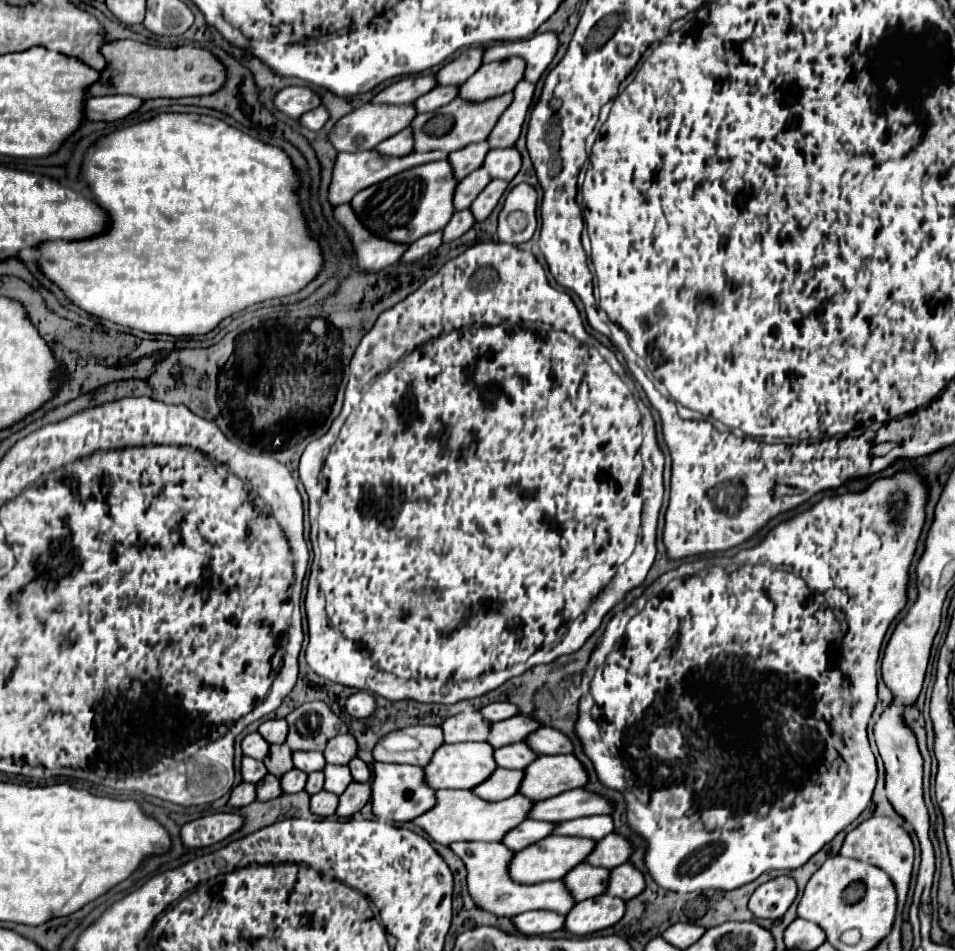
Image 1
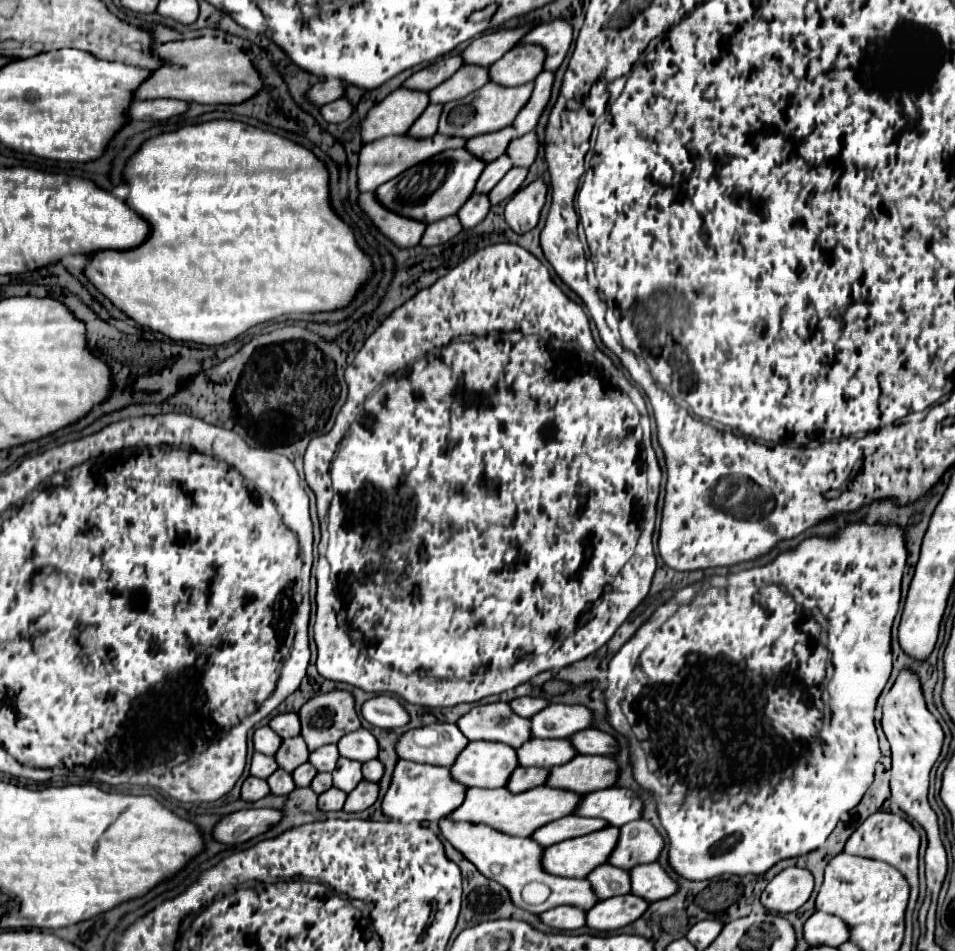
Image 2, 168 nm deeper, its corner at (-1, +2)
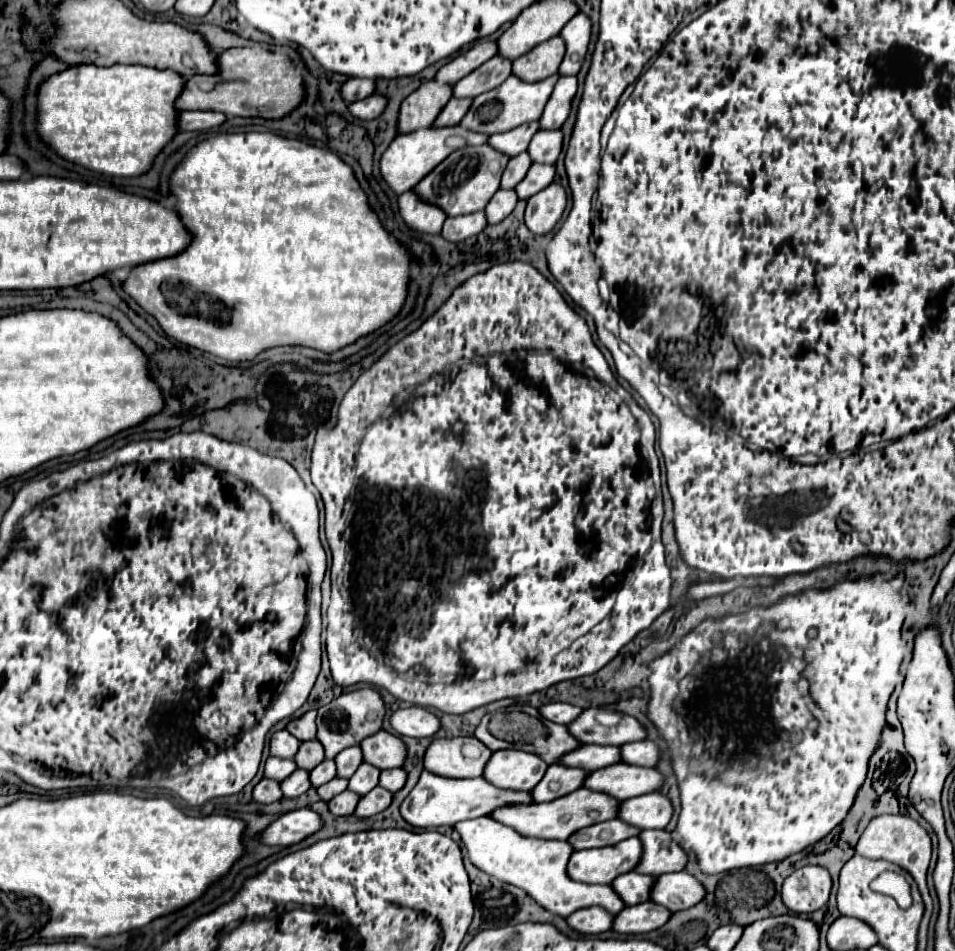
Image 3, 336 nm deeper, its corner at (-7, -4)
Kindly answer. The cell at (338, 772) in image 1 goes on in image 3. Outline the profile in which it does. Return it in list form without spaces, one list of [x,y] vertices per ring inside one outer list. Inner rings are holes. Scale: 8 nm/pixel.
[[[362,763],[356,769],[356,773],[348,779],[348,789],[358,795],[366,795],[368,791],[372,791],[378,785],[378,775],[380,775],[380,769],[376,769],[374,765]]]

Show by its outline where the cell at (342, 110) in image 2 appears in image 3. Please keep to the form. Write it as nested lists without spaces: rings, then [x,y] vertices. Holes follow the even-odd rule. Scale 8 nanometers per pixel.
[[[370,95],[366,99],[350,103],[348,109],[350,109],[352,117],[366,121],[366,119],[376,119],[384,111],[384,107],[386,107],[386,97],[382,97],[382,95]]]

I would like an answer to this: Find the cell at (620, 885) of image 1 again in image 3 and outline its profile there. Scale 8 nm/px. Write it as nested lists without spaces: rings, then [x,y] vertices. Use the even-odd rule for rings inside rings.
[[[680,871],[680,873],[664,873],[656,877],[650,899],[658,905],[664,905],[666,909],[682,911],[692,905],[696,905],[706,895],[702,883],[698,883],[692,875]]]

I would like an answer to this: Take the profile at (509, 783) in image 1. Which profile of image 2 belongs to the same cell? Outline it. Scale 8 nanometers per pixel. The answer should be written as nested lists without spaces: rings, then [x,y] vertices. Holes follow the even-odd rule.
[[[520,767],[512,773],[510,781],[508,781],[508,789],[512,793],[524,793],[526,789],[534,789],[546,783],[550,769],[542,769],[542,767]]]

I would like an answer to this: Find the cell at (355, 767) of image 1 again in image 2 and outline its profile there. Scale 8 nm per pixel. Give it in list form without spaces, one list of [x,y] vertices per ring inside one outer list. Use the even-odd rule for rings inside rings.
[[[378,759],[368,761],[368,763],[362,765],[362,773],[364,773],[364,779],[378,783],[382,779],[382,775],[384,775],[384,765]]]

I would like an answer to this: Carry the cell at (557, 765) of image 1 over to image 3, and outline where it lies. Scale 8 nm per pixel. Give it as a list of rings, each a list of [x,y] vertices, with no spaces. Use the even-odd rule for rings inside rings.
[[[614,763],[596,771],[590,771],[584,779],[584,787],[590,791],[606,793],[618,801],[658,791],[662,787],[662,775],[650,767]]]

